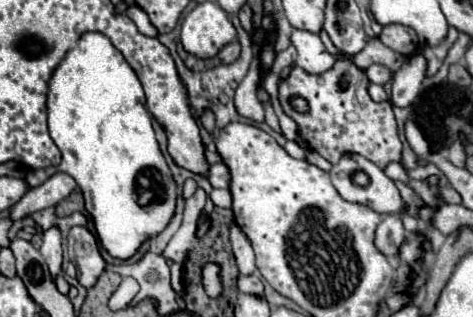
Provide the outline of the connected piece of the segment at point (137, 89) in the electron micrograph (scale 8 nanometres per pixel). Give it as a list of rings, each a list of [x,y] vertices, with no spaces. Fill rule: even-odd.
[[[98,32],[82,34],[74,50],[70,50],[54,68],[48,82],[48,128],[54,144],[62,152],[58,170],[70,174],[80,186],[86,200],[86,210],[94,218],[98,238],[114,258],[130,258],[136,254],[146,238],[152,238],[166,228],[176,206],[176,184],[158,148],[144,102],[146,98],[138,76],[134,70],[130,70],[126,58],[114,50],[110,38]]]

